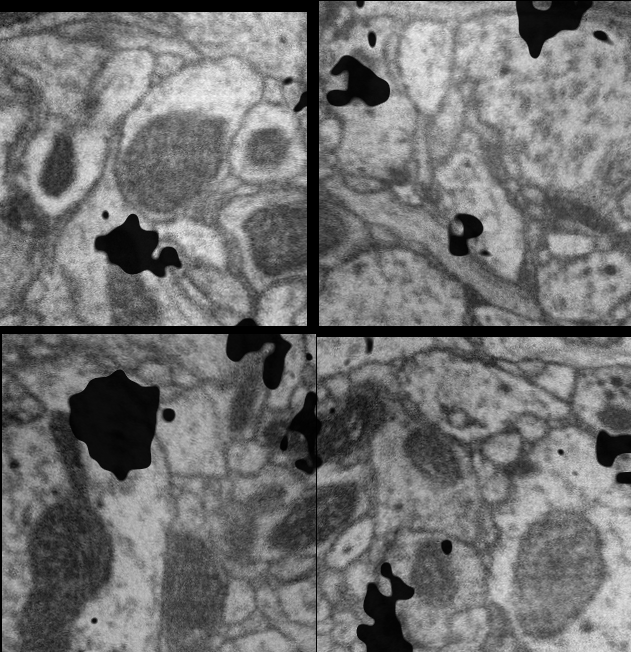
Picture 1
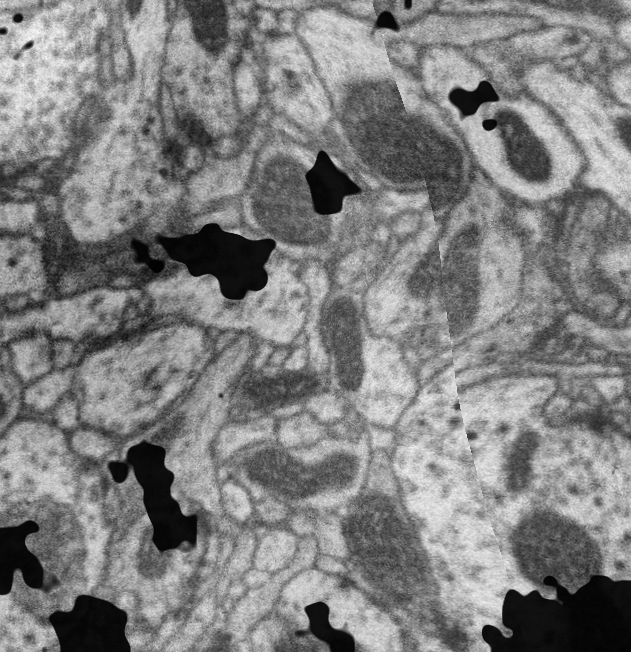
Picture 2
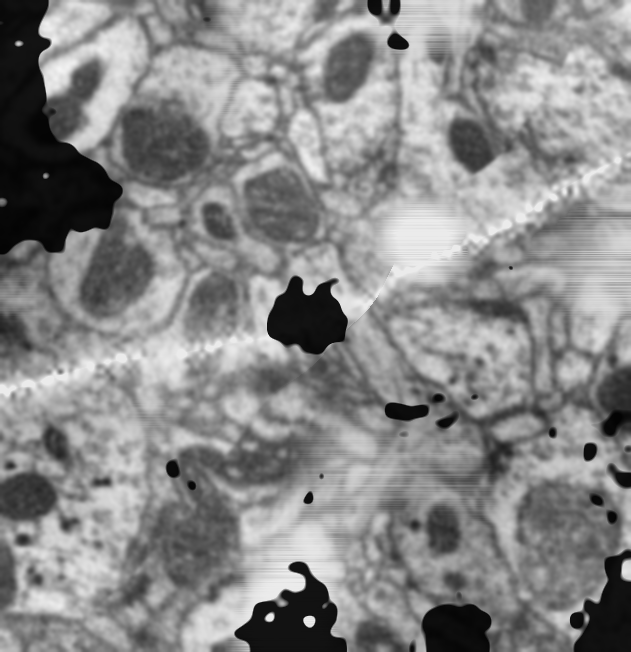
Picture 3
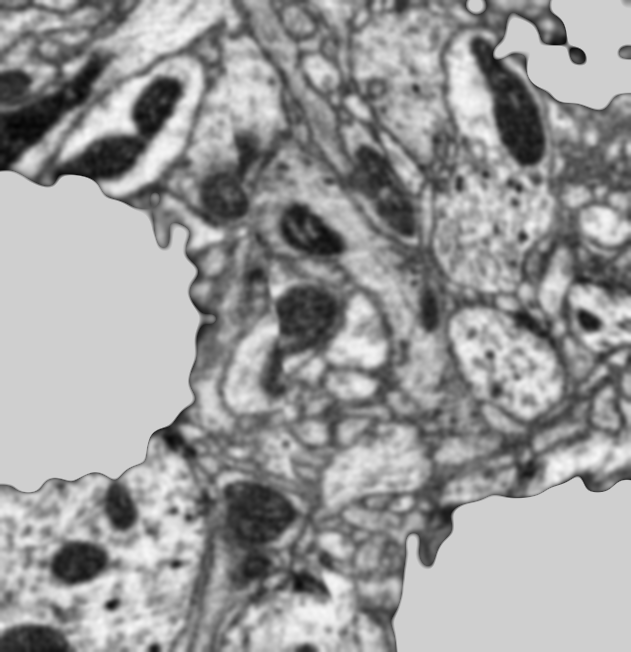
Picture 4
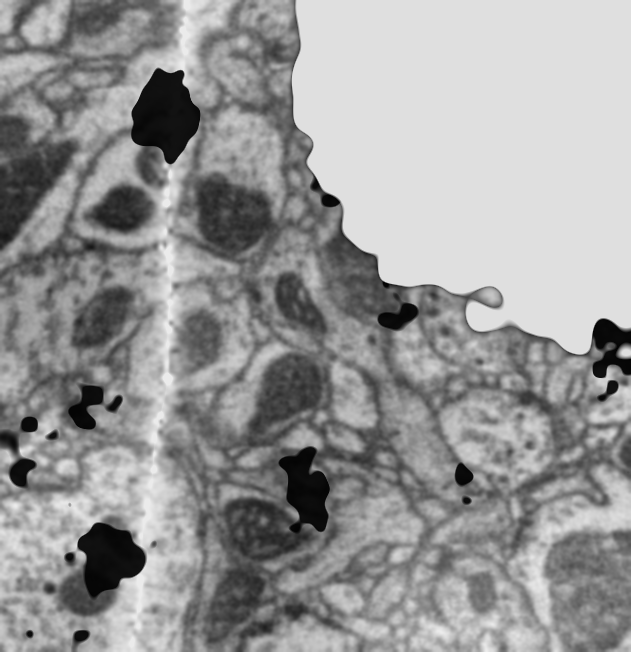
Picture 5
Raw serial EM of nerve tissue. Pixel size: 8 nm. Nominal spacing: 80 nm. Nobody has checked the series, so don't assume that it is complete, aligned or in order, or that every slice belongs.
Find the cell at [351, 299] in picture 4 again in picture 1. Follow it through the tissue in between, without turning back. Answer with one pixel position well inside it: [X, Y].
[392, 298]

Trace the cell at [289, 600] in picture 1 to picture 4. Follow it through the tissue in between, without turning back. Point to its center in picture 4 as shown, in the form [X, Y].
[333, 545]

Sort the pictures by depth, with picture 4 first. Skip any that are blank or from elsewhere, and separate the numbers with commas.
4, 5, 3, 2, 1

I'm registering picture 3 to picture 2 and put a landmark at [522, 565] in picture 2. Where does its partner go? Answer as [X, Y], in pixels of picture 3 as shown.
[56, 504]

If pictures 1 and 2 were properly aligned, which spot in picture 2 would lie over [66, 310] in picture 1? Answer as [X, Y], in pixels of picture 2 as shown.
[516, 302]

